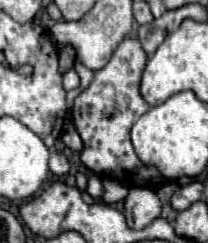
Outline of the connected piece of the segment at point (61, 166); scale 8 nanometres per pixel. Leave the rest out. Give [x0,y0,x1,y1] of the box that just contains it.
[50,153,70,175]

